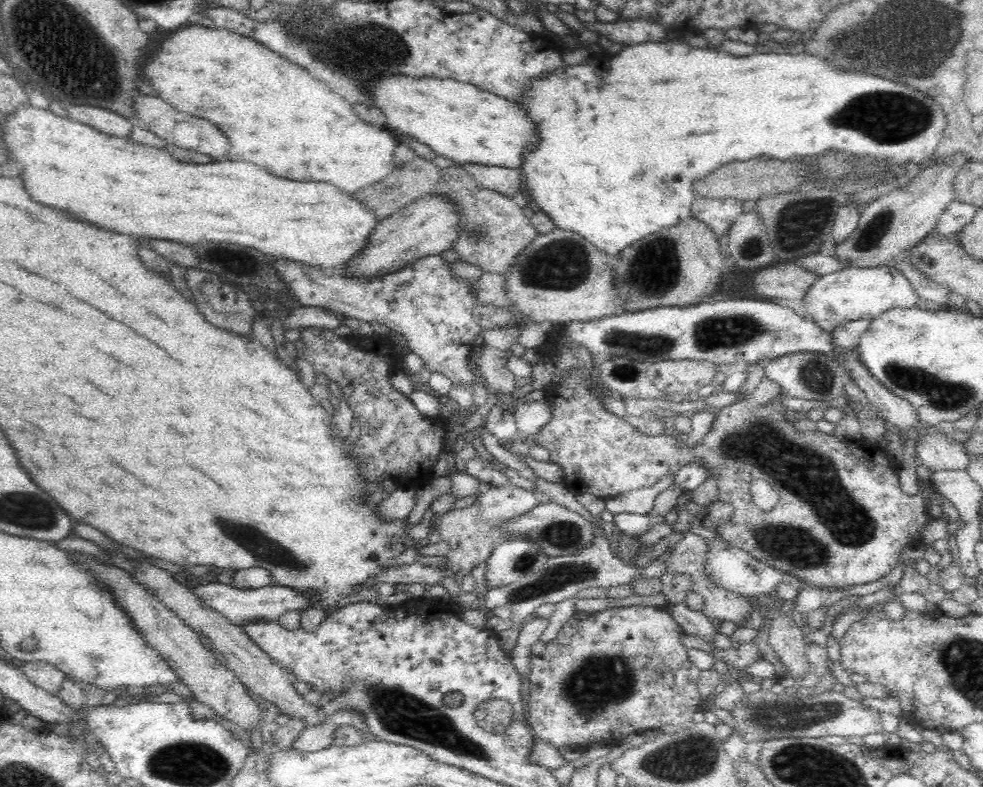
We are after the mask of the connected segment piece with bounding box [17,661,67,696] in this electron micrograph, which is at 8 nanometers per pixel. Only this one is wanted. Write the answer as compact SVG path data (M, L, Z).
M20 662L17 665L19 665L21 671L28 677L32 685L46 690L53 696L58 696L62 684L67 679L66 674L58 670L58 668L50 666L48 662Z

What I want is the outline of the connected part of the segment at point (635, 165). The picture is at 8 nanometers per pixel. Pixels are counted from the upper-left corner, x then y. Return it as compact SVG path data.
M681 38L630 45L630 48L624 48L618 56L610 58L608 68L602 68L602 58L598 60L598 56L592 56L584 64L566 66L566 68L548 72L540 80L532 80L520 104L526 110L526 114L536 122L536 128L538 128L538 142L534 144L532 150L524 152L522 156L524 158L522 172L526 178L525 184L529 198L532 198L532 202L540 207L541 212L546 213L554 221L556 229L578 234L598 250L610 256L620 256L620 252L626 246L634 244L638 238L644 238L646 234L676 226L678 222L690 218L692 216L690 206L696 198L692 190L694 180L708 176L712 170L728 162L745 161L761 156L770 156L778 160L808 159L812 155L820 155L827 150L836 150L851 152L854 155L868 154L884 158L896 168L910 160L921 164L928 158L932 158L947 127L946 113L941 106L927 94L905 84L887 78L870 76L870 74L842 72L806 52L804 54L774 54L772 52L772 54L730 56L730 54L708 50L708 48L690 48L690 44L684 44Z

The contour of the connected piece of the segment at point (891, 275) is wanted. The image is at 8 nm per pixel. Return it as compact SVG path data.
M848 267L844 268L844 270L840 270L840 272L834 272L834 274L828 274L820 277L820 280L816 280L816 282L812 284L812 288L806 292L806 296L804 296L803 299L803 306L809 318L815 323L818 323L822 329L832 331L836 326L840 326L840 324L844 324L848 321L864 319L871 321L877 316L880 316L880 314L885 313L886 310L915 307L918 299L920 299L918 294L912 289L912 285L910 285L906 276L895 267Z

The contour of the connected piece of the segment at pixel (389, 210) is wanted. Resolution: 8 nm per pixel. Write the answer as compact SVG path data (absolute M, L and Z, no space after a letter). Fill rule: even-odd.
M415 156L410 162L406 162L406 164L395 166L395 169L382 182L358 190L354 194L354 198L360 200L360 202L364 202L370 210L374 210L376 218L382 220L382 218L389 218L402 208L413 204L416 199L434 192L436 183L440 177L441 168L433 161Z

